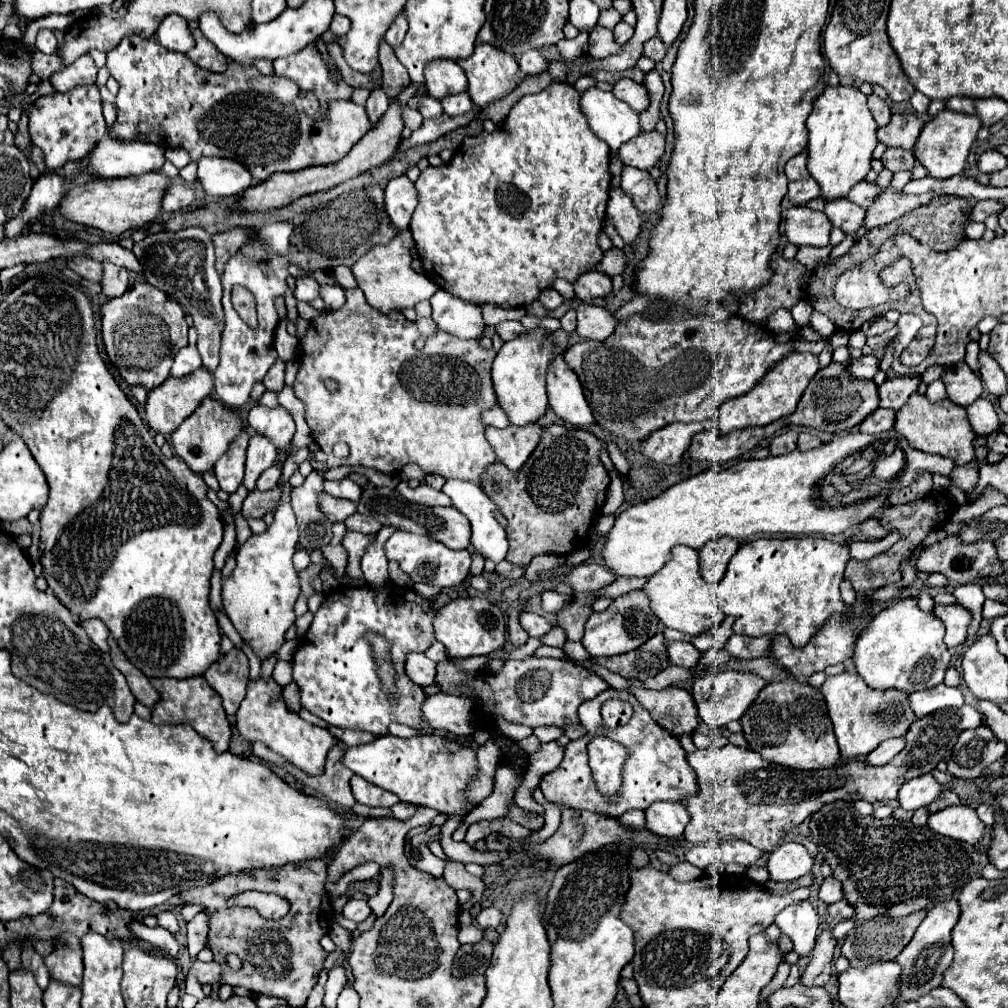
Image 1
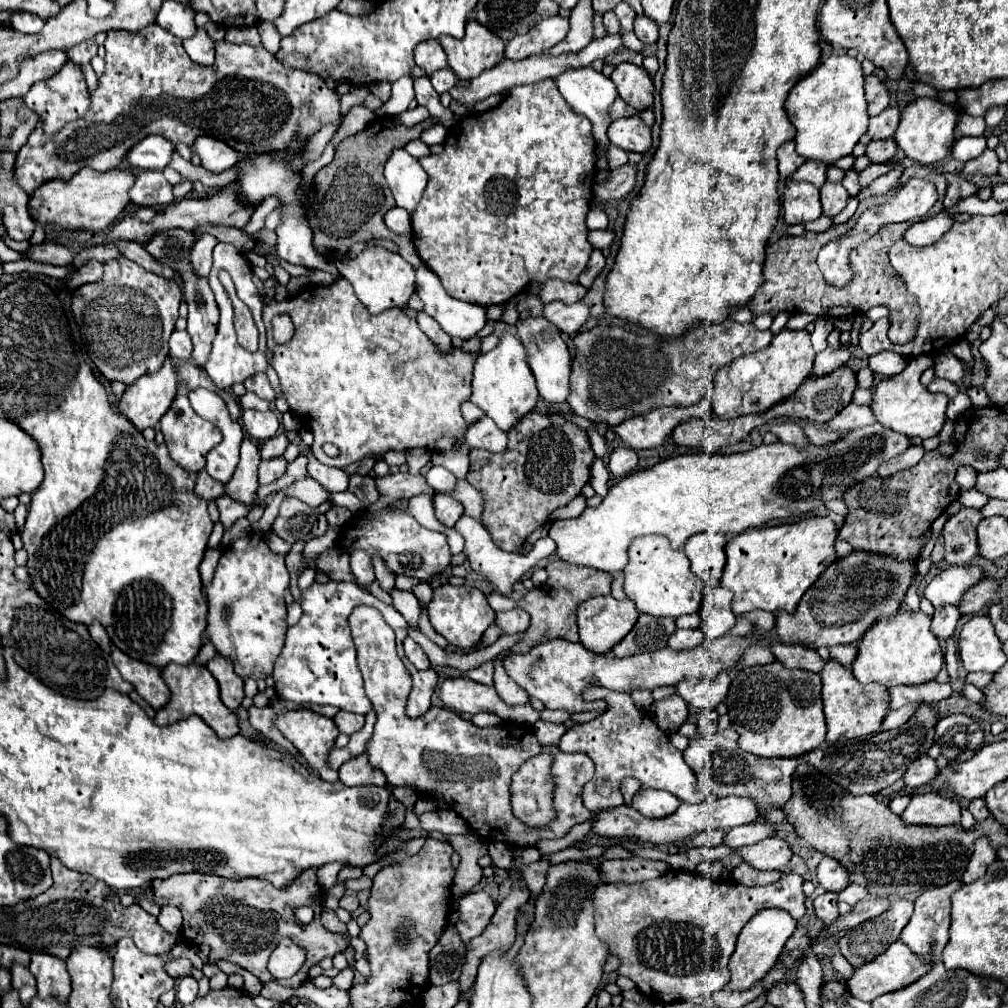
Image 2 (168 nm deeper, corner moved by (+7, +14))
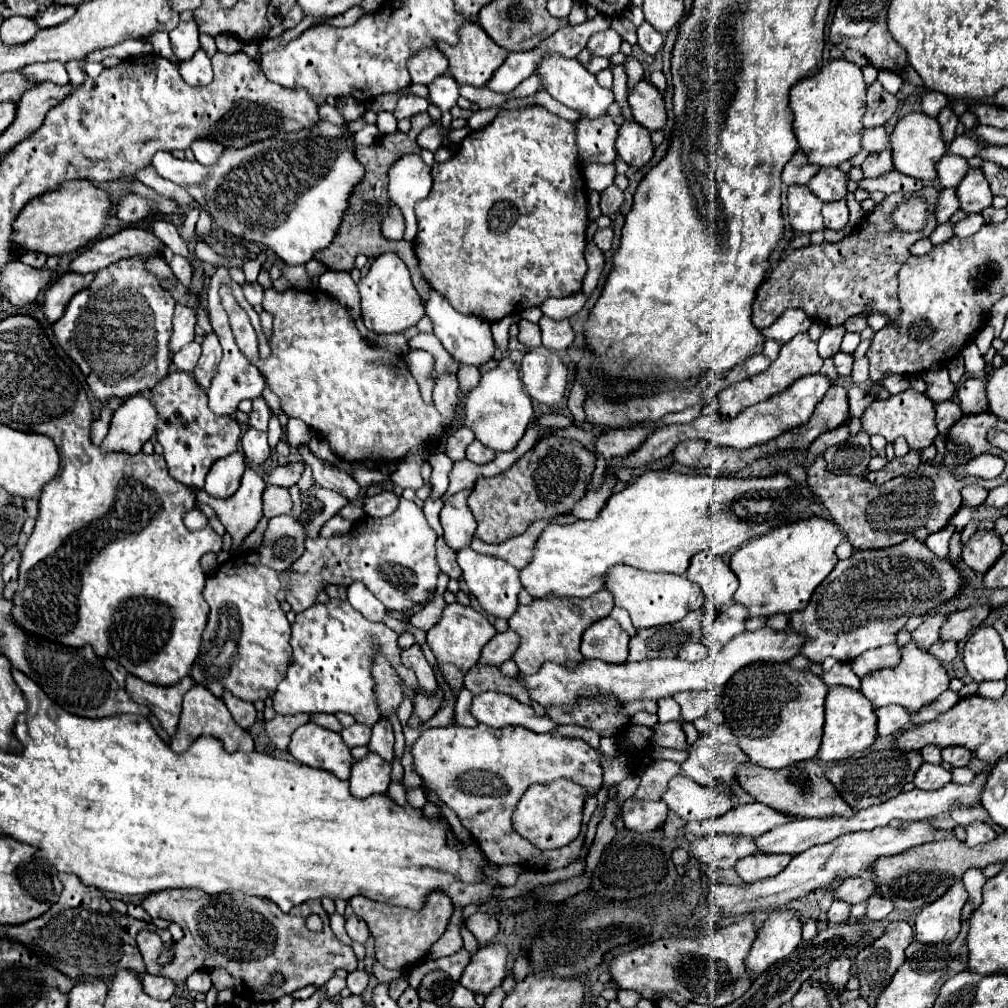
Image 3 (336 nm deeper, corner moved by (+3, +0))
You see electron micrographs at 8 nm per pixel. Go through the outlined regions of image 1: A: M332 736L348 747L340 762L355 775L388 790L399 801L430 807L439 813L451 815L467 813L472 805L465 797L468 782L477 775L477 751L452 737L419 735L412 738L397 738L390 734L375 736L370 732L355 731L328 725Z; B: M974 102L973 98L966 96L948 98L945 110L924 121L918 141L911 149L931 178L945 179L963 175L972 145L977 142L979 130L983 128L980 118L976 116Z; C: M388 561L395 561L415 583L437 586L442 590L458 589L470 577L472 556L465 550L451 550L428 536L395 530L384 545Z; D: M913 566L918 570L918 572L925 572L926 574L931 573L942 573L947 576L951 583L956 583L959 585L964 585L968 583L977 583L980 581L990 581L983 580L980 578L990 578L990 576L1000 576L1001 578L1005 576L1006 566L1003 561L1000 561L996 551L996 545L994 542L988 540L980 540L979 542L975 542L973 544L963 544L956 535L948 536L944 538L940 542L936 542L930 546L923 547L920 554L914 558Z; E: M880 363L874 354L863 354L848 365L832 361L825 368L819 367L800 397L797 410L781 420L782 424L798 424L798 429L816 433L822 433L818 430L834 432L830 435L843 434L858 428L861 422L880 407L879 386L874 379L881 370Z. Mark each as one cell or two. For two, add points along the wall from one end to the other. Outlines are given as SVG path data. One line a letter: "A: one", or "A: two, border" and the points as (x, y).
A: two, border (378, 737), (368, 743), (348, 747)
B: two, border (945, 109), (973, 113), (975, 115)
C: one
D: one
E: two, border (847, 365), (848, 370), (856, 377), (873, 379)

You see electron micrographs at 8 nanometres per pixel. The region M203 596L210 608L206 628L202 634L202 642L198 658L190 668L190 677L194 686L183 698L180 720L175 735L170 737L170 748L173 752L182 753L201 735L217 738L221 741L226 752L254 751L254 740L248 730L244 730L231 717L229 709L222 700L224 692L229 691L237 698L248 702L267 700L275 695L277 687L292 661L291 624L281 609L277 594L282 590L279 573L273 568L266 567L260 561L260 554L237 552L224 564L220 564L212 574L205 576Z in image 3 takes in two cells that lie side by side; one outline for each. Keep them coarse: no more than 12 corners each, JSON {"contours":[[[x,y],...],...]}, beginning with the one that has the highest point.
{"contours":[[[237,552],[205,576],[194,685],[267,700],[292,661],[279,573]],[[194,685],[183,698],[173,752],[201,735],[229,753],[254,751],[222,697]]]}

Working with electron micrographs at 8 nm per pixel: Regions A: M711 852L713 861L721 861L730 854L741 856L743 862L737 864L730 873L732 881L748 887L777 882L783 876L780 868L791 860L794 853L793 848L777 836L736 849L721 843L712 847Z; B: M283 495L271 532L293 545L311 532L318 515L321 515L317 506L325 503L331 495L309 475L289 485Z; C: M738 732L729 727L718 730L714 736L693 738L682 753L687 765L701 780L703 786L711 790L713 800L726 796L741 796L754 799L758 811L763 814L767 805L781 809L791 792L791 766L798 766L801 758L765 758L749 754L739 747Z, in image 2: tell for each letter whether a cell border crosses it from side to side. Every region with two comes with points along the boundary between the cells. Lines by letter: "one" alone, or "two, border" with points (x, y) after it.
A: two, border (743, 862), (749, 863), (756, 869), (779, 871)
B: two, border (284, 497), (296, 497), (316, 508)
C: one

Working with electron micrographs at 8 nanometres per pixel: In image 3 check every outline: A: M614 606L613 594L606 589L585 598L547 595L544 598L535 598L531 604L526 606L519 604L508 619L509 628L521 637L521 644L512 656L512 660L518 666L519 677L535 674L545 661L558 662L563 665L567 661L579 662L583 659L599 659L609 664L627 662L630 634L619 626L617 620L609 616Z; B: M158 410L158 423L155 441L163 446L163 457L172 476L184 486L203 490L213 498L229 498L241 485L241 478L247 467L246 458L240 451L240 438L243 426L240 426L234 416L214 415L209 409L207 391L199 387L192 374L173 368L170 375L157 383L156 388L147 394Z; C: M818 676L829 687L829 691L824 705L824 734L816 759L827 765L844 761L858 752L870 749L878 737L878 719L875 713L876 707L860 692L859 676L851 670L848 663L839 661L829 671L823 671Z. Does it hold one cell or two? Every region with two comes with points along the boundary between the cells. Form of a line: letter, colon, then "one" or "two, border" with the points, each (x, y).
A: two, border (608, 616), (597, 619), (581, 635), (579, 650), (583, 658)
B: two, border (238, 449), (217, 459), (211, 465), (202, 489)
C: two, border (829, 687), (841, 684), (859, 689)

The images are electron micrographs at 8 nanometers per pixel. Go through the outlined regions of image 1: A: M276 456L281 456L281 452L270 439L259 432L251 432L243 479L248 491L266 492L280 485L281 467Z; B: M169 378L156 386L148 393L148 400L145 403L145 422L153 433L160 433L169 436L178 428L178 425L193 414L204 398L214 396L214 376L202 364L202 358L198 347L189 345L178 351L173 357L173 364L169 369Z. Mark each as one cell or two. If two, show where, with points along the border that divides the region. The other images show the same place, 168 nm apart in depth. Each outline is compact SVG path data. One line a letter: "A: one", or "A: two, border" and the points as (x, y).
A: two, border (277, 464), (275, 463), (268, 467), (257, 478), (256, 488)
B: two, border (202, 365), (178, 378), (169, 377)

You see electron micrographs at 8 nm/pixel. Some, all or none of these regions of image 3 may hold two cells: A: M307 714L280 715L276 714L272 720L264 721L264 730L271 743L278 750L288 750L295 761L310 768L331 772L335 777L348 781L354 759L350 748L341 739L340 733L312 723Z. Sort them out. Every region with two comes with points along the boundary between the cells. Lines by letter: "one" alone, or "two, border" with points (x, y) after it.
A: two, border (309, 722), (307, 721), (299, 725), (292, 732), (287, 746), (288, 749)

